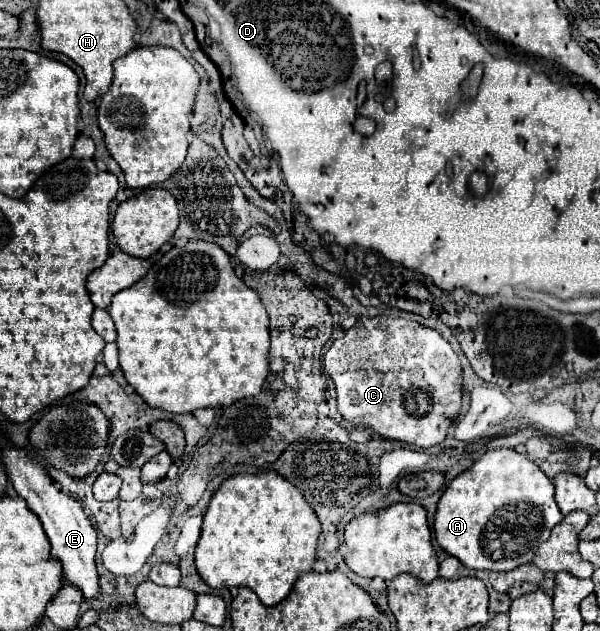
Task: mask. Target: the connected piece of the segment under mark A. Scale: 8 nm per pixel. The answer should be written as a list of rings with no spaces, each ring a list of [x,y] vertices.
[[[494,449],[482,455],[470,469],[448,483],[438,501],[434,533],[438,545],[468,569],[512,571],[514,567],[532,561],[538,539],[546,541],[552,527],[556,527],[562,519],[564,515],[554,501],[554,483],[544,475],[544,471],[526,455],[520,455],[514,449]]]

